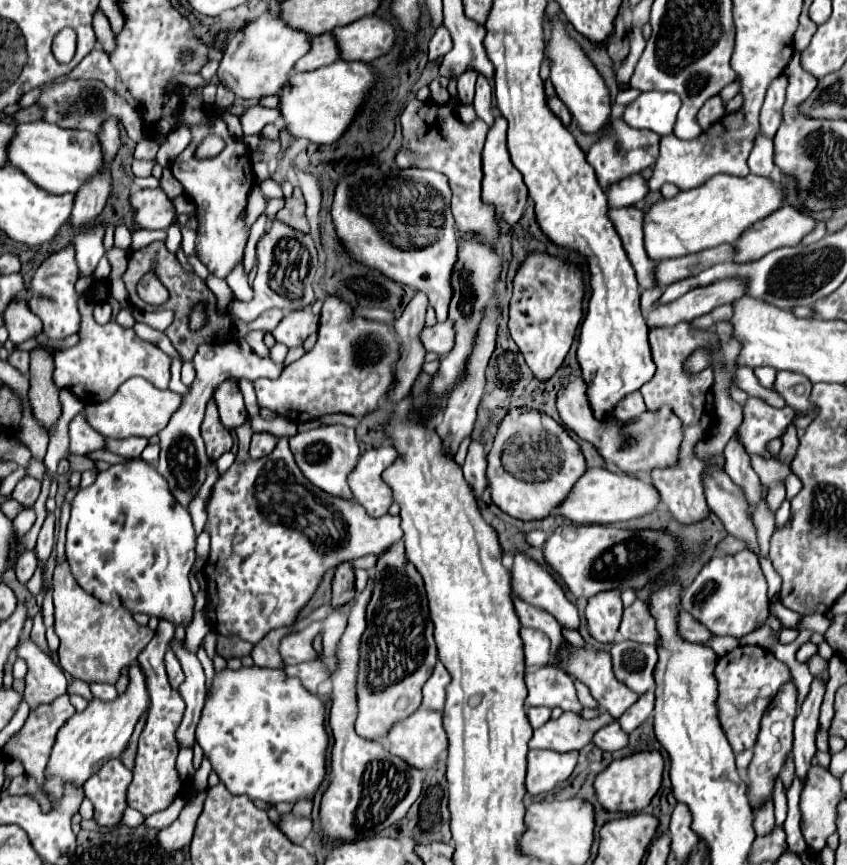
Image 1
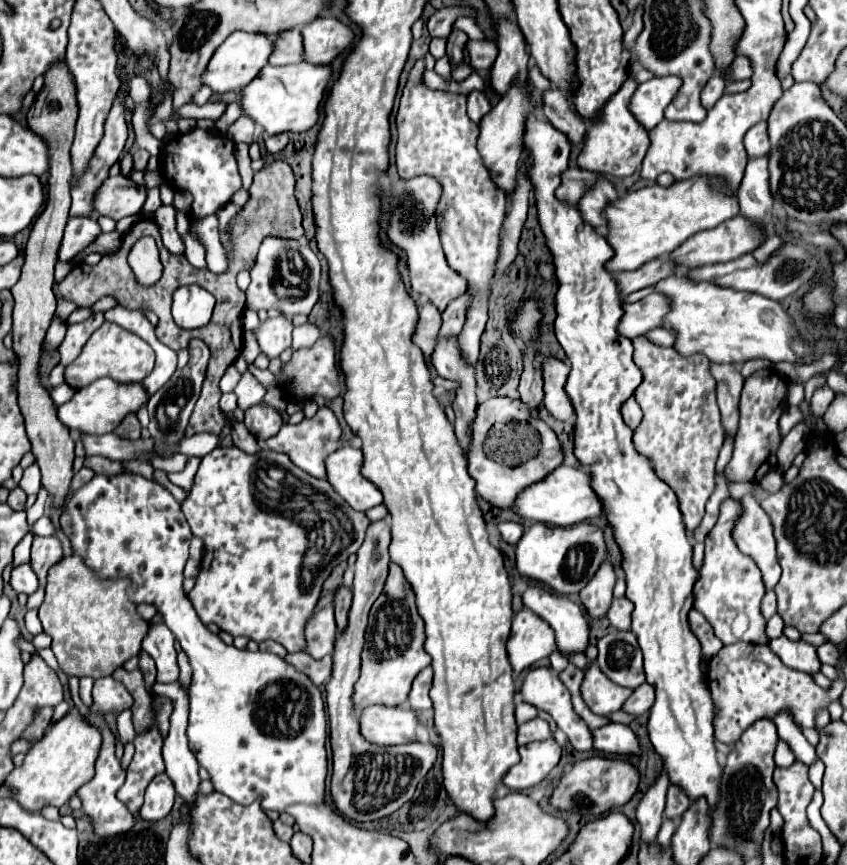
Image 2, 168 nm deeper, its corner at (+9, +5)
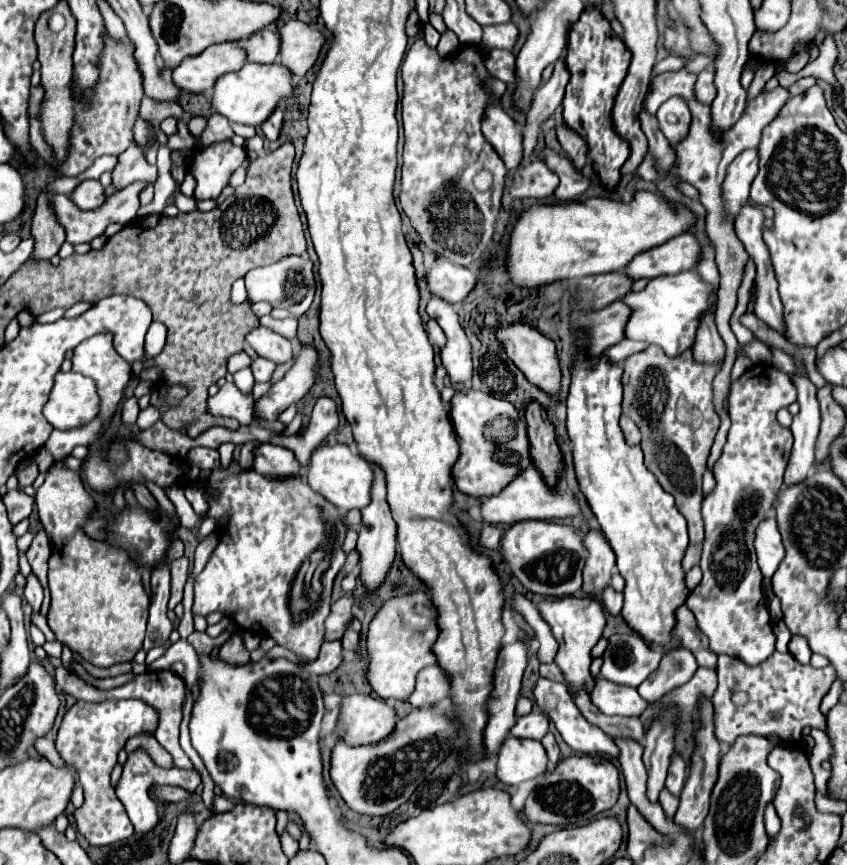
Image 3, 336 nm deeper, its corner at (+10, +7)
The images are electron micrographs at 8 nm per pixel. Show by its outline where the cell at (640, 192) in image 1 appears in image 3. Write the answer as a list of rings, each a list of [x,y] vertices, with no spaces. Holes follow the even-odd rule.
[[[534,160],[530,166],[516,172],[514,180],[508,180],[506,194],[512,198],[550,198],[558,188],[558,174],[554,174],[544,162]]]

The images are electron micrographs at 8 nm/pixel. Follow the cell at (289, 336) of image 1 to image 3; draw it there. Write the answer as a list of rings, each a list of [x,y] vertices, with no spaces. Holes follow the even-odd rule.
[[[258,326],[248,336],[246,342],[256,350],[258,356],[272,360],[274,364],[282,364],[292,358],[292,342],[284,336],[270,332],[270,328]]]

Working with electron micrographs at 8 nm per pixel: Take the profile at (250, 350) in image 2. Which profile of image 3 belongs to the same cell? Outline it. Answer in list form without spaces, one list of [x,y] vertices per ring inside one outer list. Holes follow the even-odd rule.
[[[238,352],[238,354],[230,356],[230,360],[228,360],[228,372],[234,374],[234,372],[238,372],[238,370],[250,366],[250,364],[252,364],[252,360],[244,352]]]

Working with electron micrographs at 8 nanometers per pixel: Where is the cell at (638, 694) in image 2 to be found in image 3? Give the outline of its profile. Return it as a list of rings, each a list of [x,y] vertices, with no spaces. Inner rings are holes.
[[[688,648],[670,652],[660,660],[660,666],[652,672],[652,676],[638,686],[638,694],[652,704],[670,690],[686,684],[694,676],[696,668],[696,658],[690,654]]]

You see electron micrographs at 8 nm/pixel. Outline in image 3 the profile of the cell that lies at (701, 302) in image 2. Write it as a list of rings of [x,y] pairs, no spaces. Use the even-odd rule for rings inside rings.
[[[696,272],[652,278],[642,292],[628,292],[622,298],[630,308],[634,308],[626,324],[626,338],[656,344],[664,348],[668,356],[682,354],[694,346],[700,322],[712,308],[716,308],[716,302],[712,302],[716,292],[718,288],[710,288],[710,284],[706,284]]]

